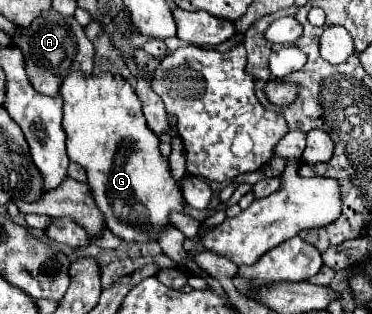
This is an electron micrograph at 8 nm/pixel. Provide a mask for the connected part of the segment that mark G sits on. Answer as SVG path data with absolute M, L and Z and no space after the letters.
M79 70L71 72L61 82L59 96L63 100L63 130L67 134L67 154L73 162L81 164L87 170L87 184L93 190L93 198L99 210L105 214L107 228L127 242L155 240L163 224L169 222L169 212L183 212L185 200L181 184L171 176L167 158L163 158L159 152L159 138L147 128L145 116L141 112L141 100L133 92L131 84L119 74L83 74Z

